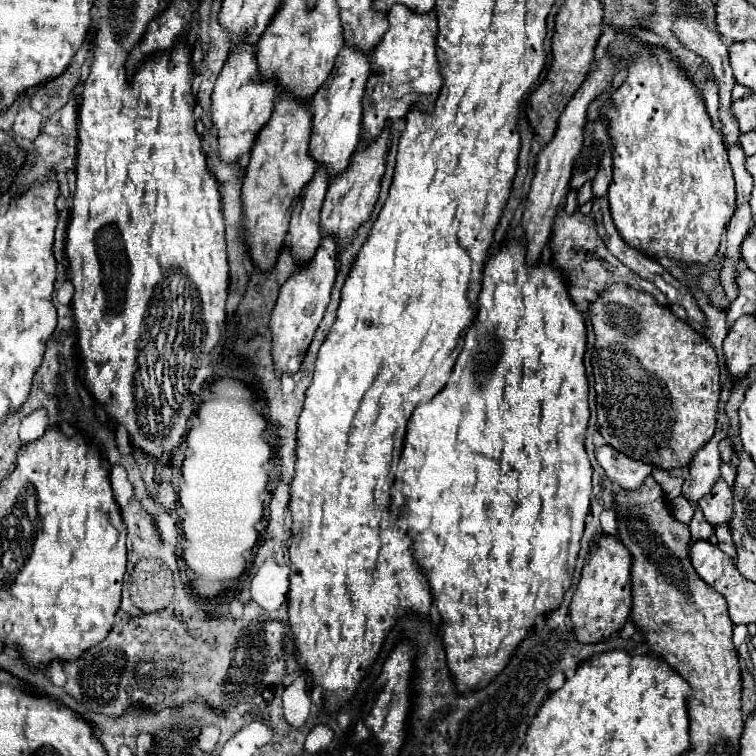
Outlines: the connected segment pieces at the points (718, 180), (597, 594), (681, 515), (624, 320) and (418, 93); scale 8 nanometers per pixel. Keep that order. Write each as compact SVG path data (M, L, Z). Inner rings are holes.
M655 46L653 54L651 52L643 52L639 56L635 56L629 62L629 76L625 80L625 84L621 84L621 88L617 88L611 96L609 102L605 102L605 106L609 106L609 130L613 130L613 144L615 144L615 152L613 152L613 180L609 186L609 206L611 206L611 218L615 222L615 228L619 230L621 238L635 250L641 250L645 256L653 256L655 260L659 258L671 258L679 264L707 264L709 260L715 258L721 238L729 226L729 220L735 214L737 208L737 194L735 194L735 180L733 180L733 172L727 160L727 148L723 144L721 134L713 128L711 118L705 110L703 98L697 96L695 92L695 84L685 76L683 70L677 68L677 64L673 64L669 60L669 54L663 50L663 46Z
M601 534L589 552L589 560L581 570L569 612L579 642L601 642L619 630L631 614L631 554L615 534Z
M677 496L671 500L671 510L673 510L675 520L679 520L683 524L689 524L689 520L693 518L693 508L685 502L683 496Z
M609 286L605 290L605 294L601 294L589 308L589 314L593 316L593 330L595 330L595 354L593 354L593 374L595 374L595 390L597 390L597 422L599 422L599 432L605 438L605 442L609 446L613 446L615 450L619 450L621 454L633 458L633 460L641 460L641 462L649 462L653 466L659 466L663 470L671 470L671 468L683 468L689 466L695 452L699 448L703 448L713 432L715 432L715 422L717 422L717 410L719 410L719 364L717 364L717 354L713 350L713 346L707 342L707 338L703 338L697 330L693 330L687 322L679 320L669 308L663 308L657 304L657 300L647 294L647 292L639 292L635 288L629 286Z
M395 4L389 10L389 30L383 34L381 42L373 48L369 54L369 60L373 62L371 78L367 82L365 90L365 114L363 114L363 132L367 140L377 138L377 134L383 130L383 126L389 122L393 124L397 118L405 118L405 114L411 110L411 106L419 106L421 110L429 112L433 110L433 102L443 86L441 70L439 70L439 58L435 50L435 40L437 40L437 14L435 10L427 14L415 14L411 8L405 4Z

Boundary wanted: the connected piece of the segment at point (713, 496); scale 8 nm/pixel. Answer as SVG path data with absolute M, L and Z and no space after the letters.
M719 478L717 484L713 486L711 494L701 498L699 508L705 514L705 520L711 526L721 526L721 524L729 524L733 518L733 494L731 488Z

